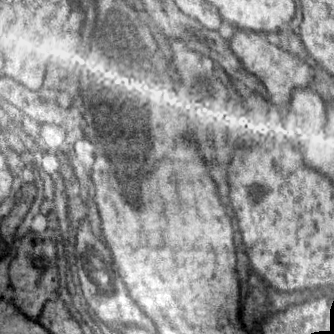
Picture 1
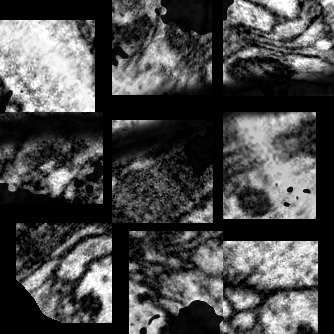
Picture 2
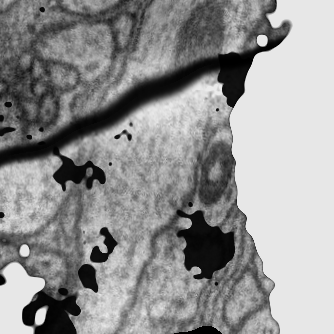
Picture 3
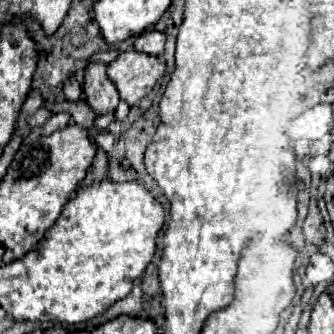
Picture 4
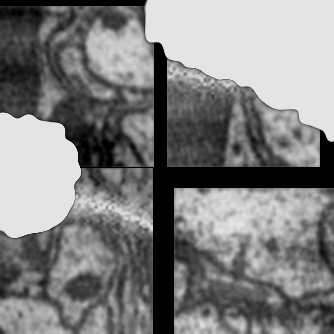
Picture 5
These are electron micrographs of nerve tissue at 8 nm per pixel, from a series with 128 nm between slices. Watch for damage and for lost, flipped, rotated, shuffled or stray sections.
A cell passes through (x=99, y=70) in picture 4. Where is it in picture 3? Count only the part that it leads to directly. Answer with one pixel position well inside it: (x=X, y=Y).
(x=60, y=76)

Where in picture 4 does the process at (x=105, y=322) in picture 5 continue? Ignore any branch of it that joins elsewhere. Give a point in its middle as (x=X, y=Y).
(x=327, y=322)

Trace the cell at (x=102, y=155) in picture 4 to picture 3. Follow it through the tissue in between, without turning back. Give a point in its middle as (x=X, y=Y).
(x=49, y=107)

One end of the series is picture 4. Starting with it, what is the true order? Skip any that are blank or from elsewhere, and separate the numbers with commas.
4, 3, 1, 2, 5

